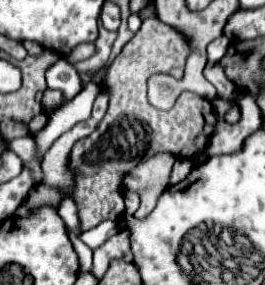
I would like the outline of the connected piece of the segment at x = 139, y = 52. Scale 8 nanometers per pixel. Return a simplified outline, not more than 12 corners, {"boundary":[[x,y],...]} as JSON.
{"boundary":[[147,18],[109,66],[109,110],[69,158],[81,230],[119,220],[123,178],[149,154],[193,158],[217,124],[181,92],[191,40]]}

